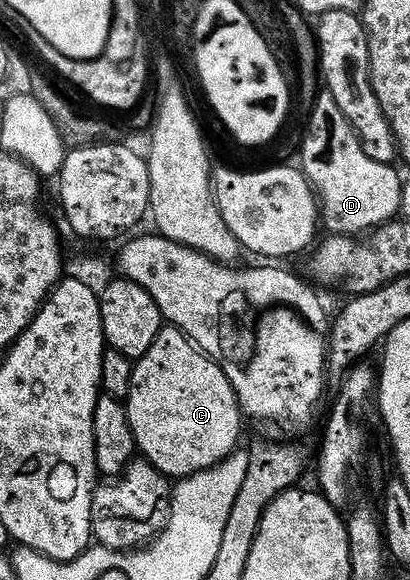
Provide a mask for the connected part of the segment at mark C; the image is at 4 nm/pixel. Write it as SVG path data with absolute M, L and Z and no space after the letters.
M163 325L156 340L152 340L152 348L148 348L148 352L144 352L144 356L134 362L132 384L124 401L137 453L171 480L186 478L216 465L233 454L239 445L238 433L242 430L244 415L232 384L220 367L207 354L202 353L177 326Z

